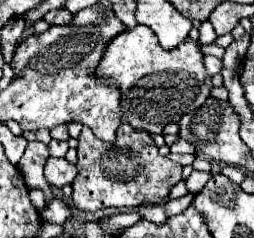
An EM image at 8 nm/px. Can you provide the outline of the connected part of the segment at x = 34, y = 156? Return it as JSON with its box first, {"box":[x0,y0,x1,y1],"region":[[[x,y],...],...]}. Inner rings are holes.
{"box":[18,141,54,204],"region":[[[32,141],[32,143],[28,143],[28,147],[26,147],[26,151],[18,163],[18,169],[20,169],[26,185],[30,189],[42,190],[46,204],[54,197],[52,187],[44,177],[44,163],[48,157],[50,157],[48,145],[40,143],[40,141]]]}

